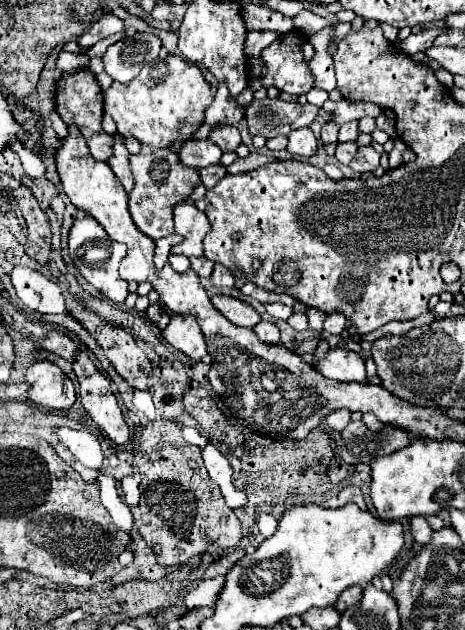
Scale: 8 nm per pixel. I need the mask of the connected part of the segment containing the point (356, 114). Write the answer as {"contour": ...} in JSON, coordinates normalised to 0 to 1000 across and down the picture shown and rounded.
{"contour":[[[731,159],[731,162],[701,162],[697,165],[697,175],[714,181],[714,194],[735,200],[744,194],[757,194],[757,190],[774,190],[783,184],[817,184],[822,181],[822,171],[809,168],[809,165],[796,165],[796,162],[753,162],[753,159]]]}

